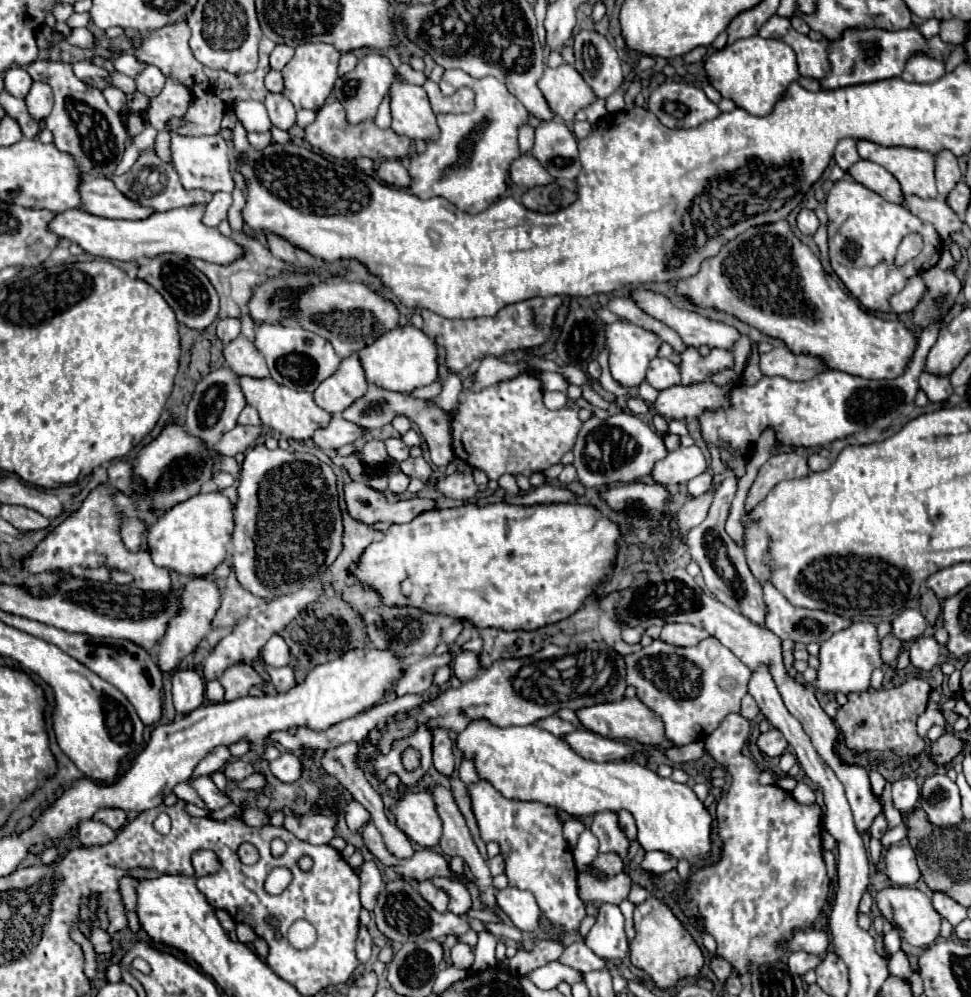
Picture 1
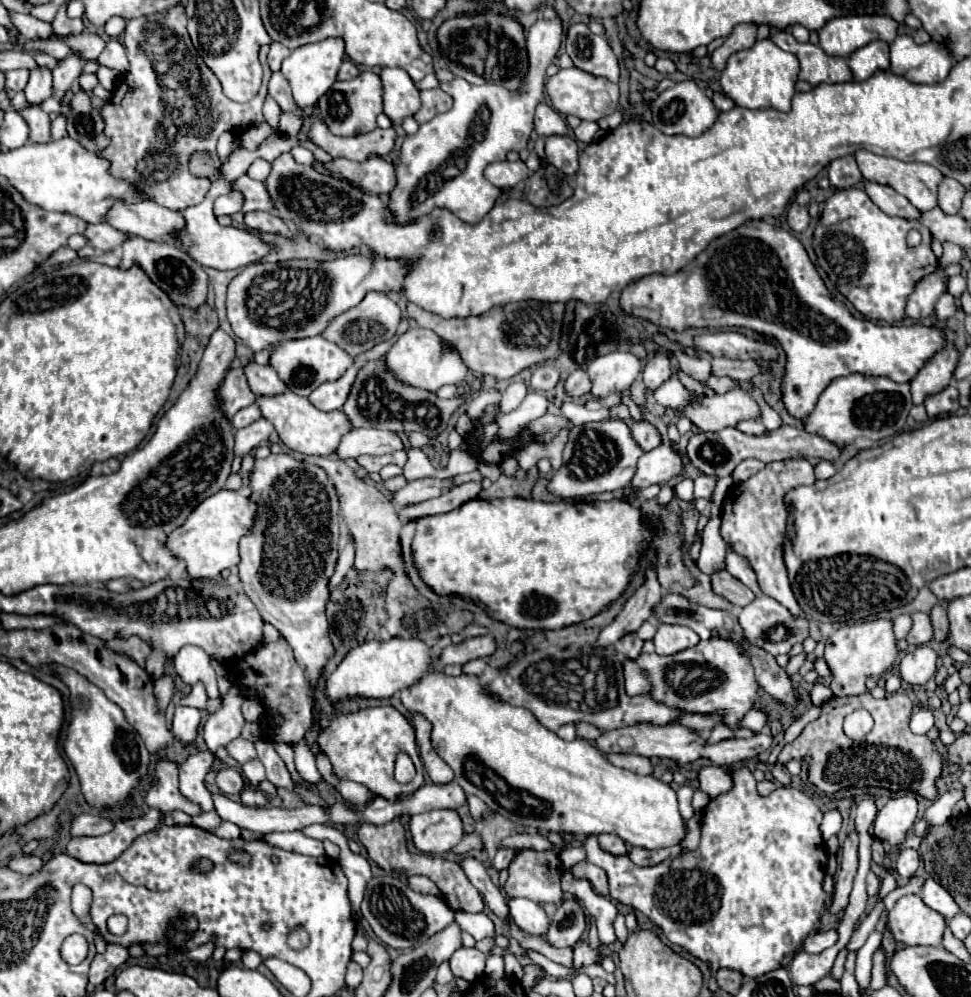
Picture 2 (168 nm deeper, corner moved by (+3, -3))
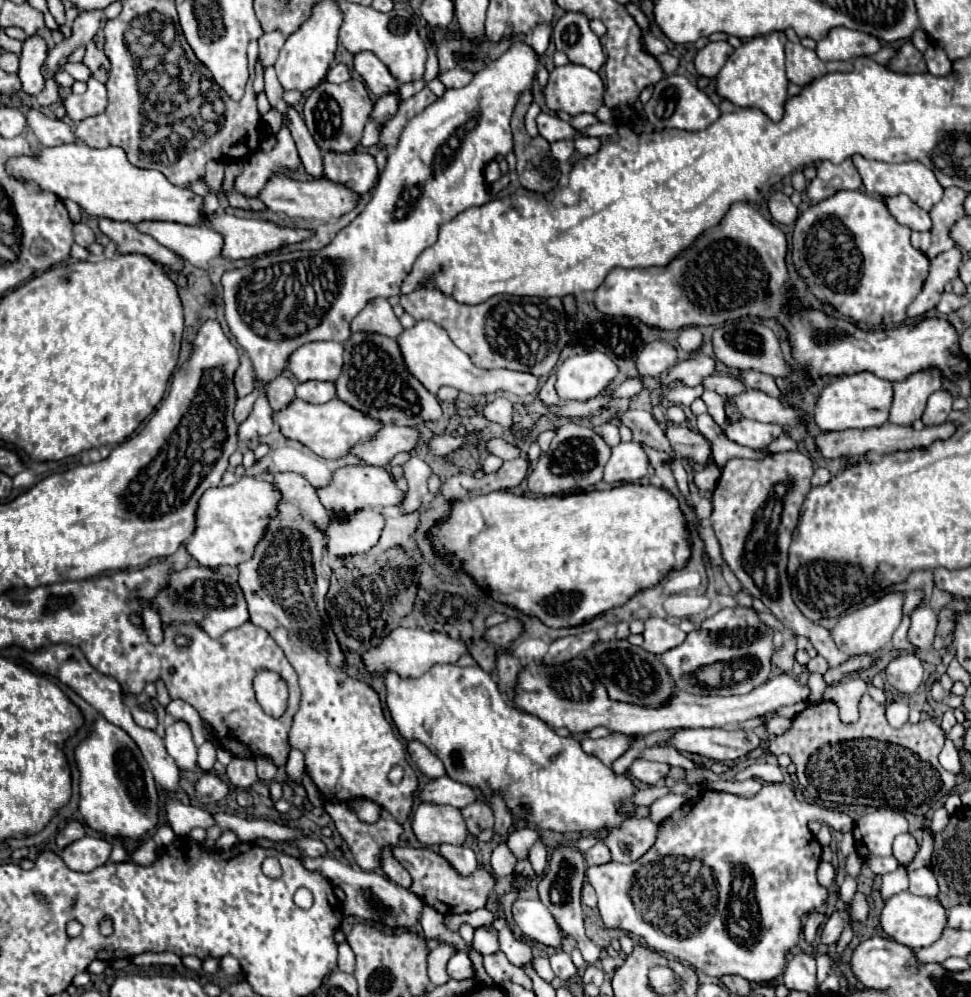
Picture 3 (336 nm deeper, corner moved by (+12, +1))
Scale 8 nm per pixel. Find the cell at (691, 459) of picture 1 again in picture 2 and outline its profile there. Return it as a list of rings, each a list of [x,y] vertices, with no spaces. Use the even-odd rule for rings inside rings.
[[[659,445],[647,453],[643,453],[637,461],[637,471],[631,479],[633,487],[649,487],[649,485],[663,485],[671,477],[683,471],[681,457],[673,451],[673,447]]]

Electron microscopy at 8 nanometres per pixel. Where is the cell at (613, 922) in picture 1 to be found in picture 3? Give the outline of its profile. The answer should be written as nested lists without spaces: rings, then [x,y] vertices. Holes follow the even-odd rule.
[[[556,949],[556,953],[552,953],[548,959],[550,959],[550,965],[552,965],[552,971],[554,971],[556,977],[560,977],[562,981],[570,979],[572,973],[576,973],[576,967],[574,967],[574,963],[572,963],[572,957],[570,957],[566,951]]]

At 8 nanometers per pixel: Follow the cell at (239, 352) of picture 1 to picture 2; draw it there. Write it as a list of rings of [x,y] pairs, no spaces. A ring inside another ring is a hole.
[[[249,363],[245,367],[245,373],[247,373],[249,387],[257,397],[273,397],[287,391],[285,383],[279,379],[277,371],[271,365],[263,367],[257,363]]]

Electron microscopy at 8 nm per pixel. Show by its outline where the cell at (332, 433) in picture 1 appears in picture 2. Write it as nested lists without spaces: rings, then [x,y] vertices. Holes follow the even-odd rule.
[[[351,429],[351,433],[343,435],[343,441],[339,443],[337,455],[341,459],[369,455],[379,457],[385,453],[401,451],[405,449],[403,441],[393,431],[379,431],[379,429]]]

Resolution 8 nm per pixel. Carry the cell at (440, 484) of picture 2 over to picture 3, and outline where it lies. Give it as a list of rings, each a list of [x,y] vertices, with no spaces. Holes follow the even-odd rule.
[[[354,465],[354,467],[342,467],[334,473],[334,481],[318,489],[318,497],[322,505],[326,507],[328,515],[332,519],[338,519],[340,515],[350,515],[356,513],[358,509],[368,509],[368,507],[388,507],[388,505],[400,505],[406,497],[406,493],[394,483],[392,475],[384,467],[370,467],[370,465]]]

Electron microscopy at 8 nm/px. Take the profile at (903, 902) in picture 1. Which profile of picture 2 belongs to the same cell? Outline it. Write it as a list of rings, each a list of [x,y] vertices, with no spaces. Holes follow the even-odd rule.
[[[919,895],[901,897],[889,913],[889,929],[903,945],[939,947],[947,929],[945,917],[923,903]]]

